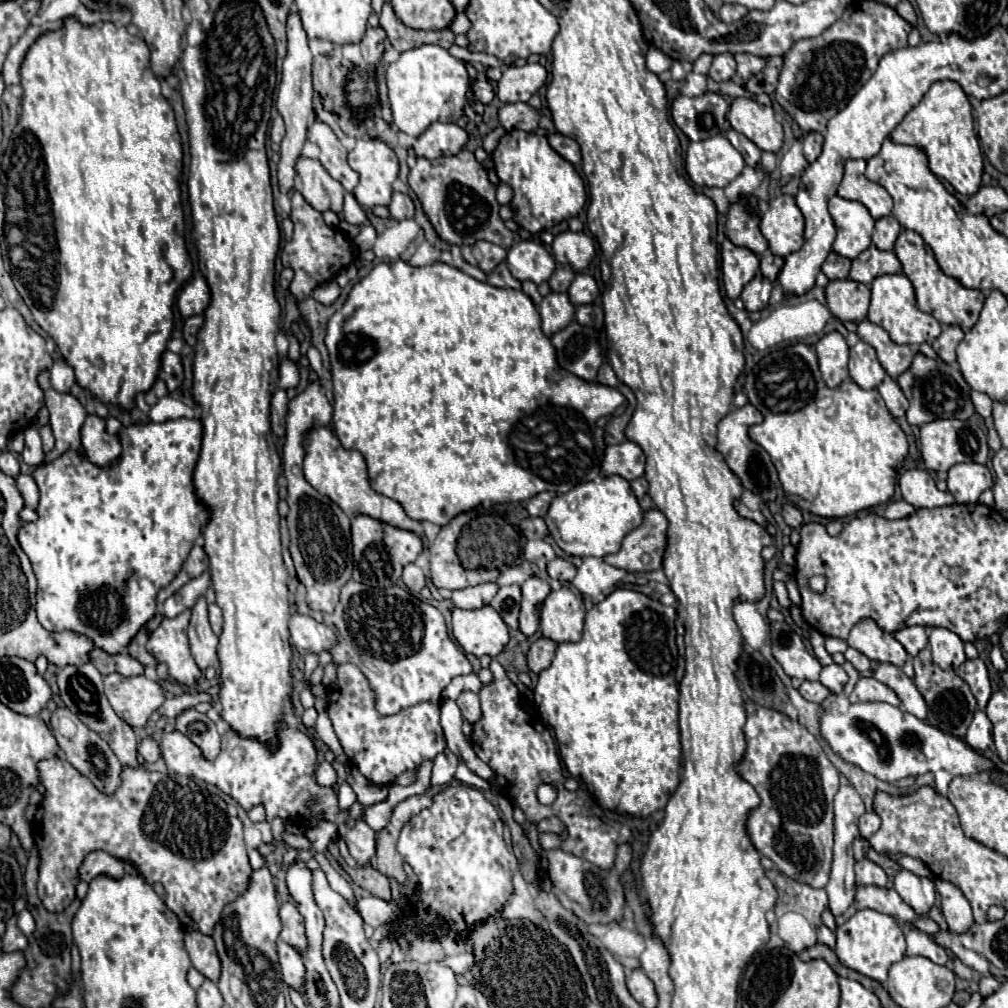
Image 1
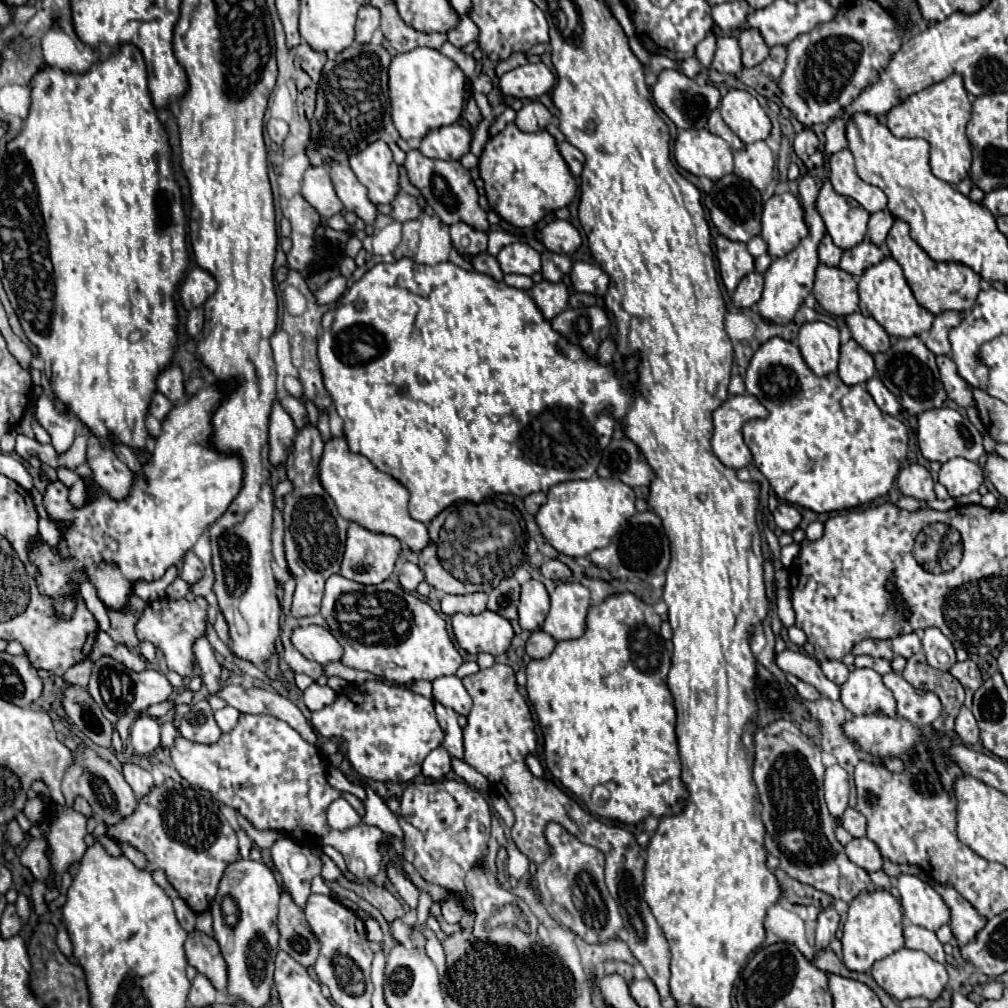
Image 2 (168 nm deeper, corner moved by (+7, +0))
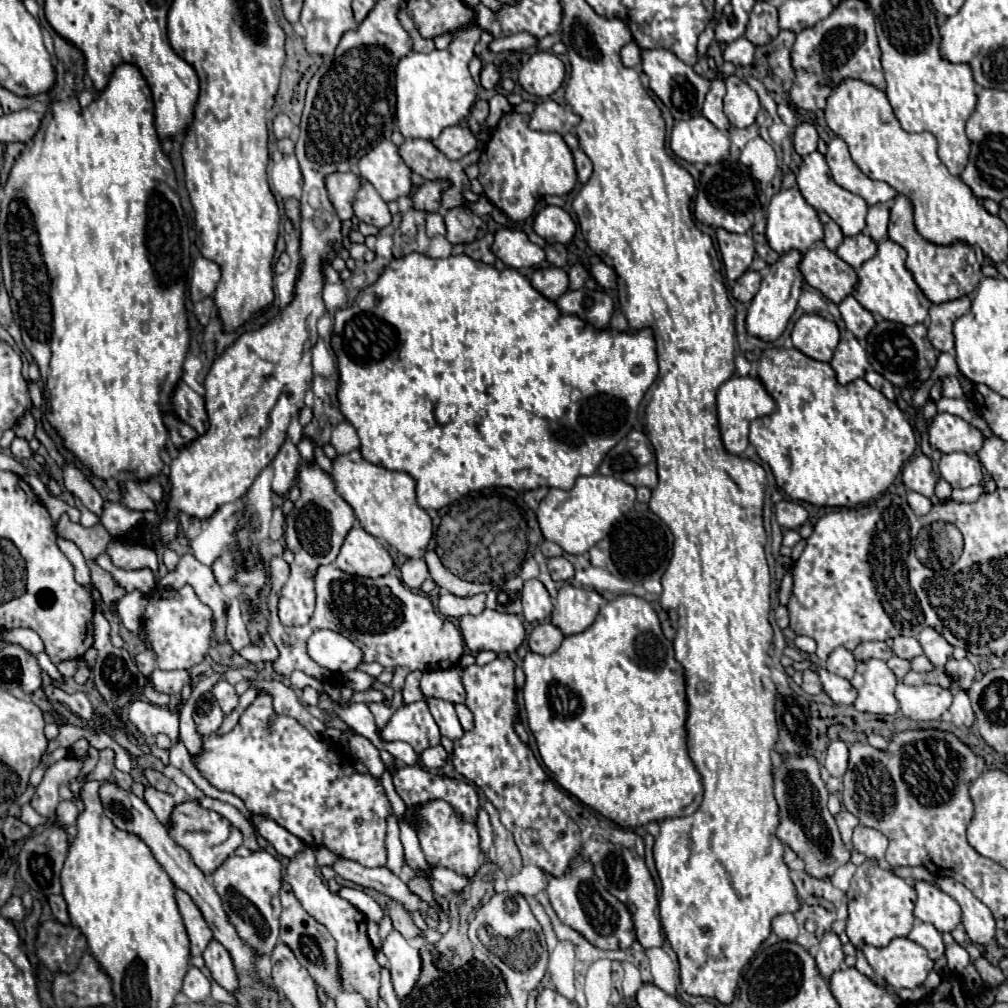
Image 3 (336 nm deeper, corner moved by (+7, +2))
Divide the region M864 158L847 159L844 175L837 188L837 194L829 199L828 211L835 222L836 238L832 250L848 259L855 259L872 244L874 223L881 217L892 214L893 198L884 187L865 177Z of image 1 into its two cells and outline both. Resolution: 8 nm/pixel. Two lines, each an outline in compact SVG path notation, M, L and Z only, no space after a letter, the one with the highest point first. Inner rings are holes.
M864 158L847 159L844 175L837 188L837 195L847 200L859 201L865 205L871 217L877 220L892 214L893 198L884 187L869 181L865 177L866 160Z
M836 194L829 199L828 211L836 228L832 250L853 260L869 248L876 220L865 205Z

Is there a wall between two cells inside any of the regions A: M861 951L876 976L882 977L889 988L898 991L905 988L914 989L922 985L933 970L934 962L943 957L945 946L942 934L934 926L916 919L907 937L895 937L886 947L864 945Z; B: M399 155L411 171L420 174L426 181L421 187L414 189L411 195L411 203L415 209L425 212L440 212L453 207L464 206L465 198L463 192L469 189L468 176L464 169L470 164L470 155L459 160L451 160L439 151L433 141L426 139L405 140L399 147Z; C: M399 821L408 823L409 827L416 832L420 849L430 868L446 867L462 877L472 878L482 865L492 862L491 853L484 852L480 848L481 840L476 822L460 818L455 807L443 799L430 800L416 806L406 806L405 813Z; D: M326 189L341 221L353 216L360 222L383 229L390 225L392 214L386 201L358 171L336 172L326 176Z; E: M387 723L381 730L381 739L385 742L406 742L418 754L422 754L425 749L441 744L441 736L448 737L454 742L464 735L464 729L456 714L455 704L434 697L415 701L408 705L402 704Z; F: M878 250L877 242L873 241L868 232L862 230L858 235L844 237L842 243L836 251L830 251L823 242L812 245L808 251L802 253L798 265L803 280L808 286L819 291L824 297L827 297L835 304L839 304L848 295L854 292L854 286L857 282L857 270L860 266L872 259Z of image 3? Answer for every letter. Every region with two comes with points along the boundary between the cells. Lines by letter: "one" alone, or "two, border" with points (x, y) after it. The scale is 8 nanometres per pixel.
A: two, border (907, 938), (917, 942), (934, 961)
B: two, border (426, 180), (446, 178), (450, 182), (450, 185), (442, 194), (440, 203), (442, 210)
C: one
D: two, border (363, 180), (352, 205), (354, 215)
E: two, border (425, 699), (427, 709), (441, 735)
F: two, border (834, 252), (845, 261), (856, 270)

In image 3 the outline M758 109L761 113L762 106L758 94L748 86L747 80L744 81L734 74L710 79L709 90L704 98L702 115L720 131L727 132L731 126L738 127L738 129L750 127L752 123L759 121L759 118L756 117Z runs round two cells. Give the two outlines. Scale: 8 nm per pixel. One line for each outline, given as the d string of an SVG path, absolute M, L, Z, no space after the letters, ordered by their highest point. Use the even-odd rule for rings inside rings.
M734 74L722 77L722 80L726 87L723 110L730 126L745 129L759 121L756 115L758 115L758 109L761 113L762 106L758 94L748 86L747 80L744 81Z
M722 77L712 78L709 81L709 90L704 98L702 115L711 121L720 131L727 132L731 127L723 110L723 100L726 94L725 82Z

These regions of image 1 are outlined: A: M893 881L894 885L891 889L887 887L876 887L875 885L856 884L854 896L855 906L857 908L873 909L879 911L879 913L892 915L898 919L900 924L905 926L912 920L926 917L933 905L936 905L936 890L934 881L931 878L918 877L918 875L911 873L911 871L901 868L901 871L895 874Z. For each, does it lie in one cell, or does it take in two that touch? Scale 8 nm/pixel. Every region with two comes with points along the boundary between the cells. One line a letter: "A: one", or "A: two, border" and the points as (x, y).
A: two, border (894, 887), (894, 890), (920, 916)

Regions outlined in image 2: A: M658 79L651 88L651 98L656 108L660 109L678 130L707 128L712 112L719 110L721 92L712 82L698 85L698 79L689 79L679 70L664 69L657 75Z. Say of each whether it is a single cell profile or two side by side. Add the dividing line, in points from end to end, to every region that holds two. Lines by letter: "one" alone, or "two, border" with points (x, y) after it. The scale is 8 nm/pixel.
A: one

